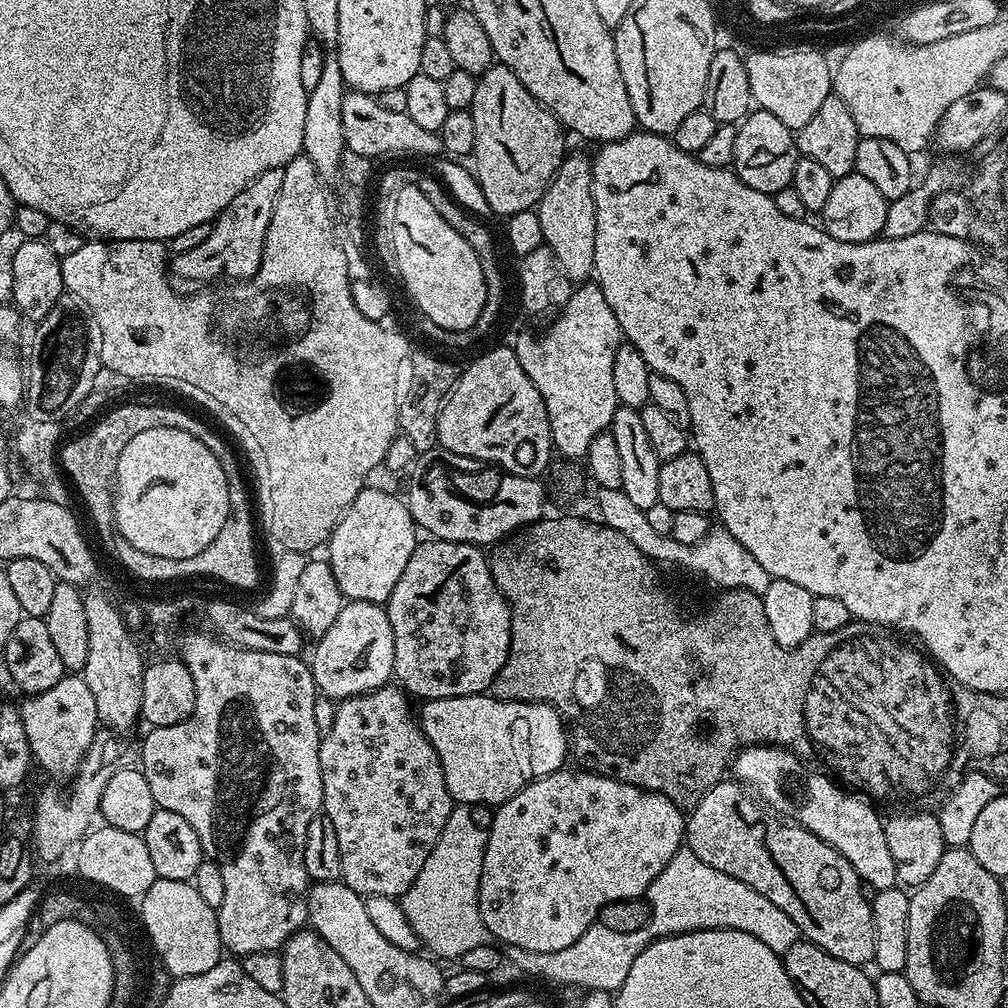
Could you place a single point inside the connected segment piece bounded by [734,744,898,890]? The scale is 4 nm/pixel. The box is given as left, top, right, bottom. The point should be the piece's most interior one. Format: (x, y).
(843, 820)

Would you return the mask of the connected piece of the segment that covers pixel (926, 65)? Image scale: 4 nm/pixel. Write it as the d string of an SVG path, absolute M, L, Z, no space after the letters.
M987 28L973 30L970 34L957 34L956 40L944 40L944 44L932 44L932 48L917 46L904 48L901 44L892 44L892 40L869 40L868 44L853 43L848 53L834 68L834 94L846 102L854 122L860 125L861 133L874 138L886 138L898 142L898 146L915 150L924 143L932 144L939 122L928 133L928 120L940 120L962 94L981 87L980 80L989 75L998 55L996 32Z

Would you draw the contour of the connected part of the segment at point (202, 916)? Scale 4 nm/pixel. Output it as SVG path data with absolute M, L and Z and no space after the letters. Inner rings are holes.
M156 879L139 897L140 918L151 951L172 978L206 974L222 958L216 909L206 906L198 890L187 880Z

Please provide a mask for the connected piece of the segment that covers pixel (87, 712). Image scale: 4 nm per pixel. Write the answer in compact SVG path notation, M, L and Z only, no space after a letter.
M66 674L60 679L58 686L50 686L50 690L29 695L25 700L28 701L21 703L19 709L22 726L26 726L26 738L30 738L33 761L39 767L41 764L52 776L72 778L98 731L98 710L94 706L94 694L90 694L90 686L86 686L83 675Z

